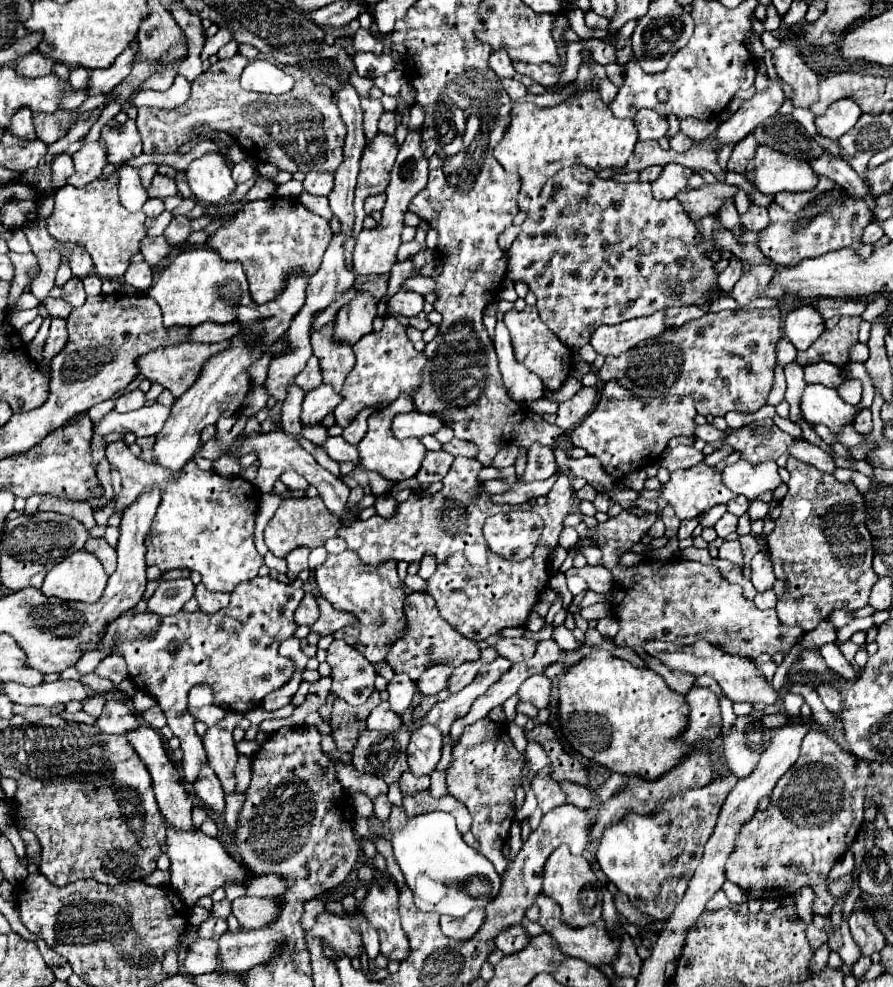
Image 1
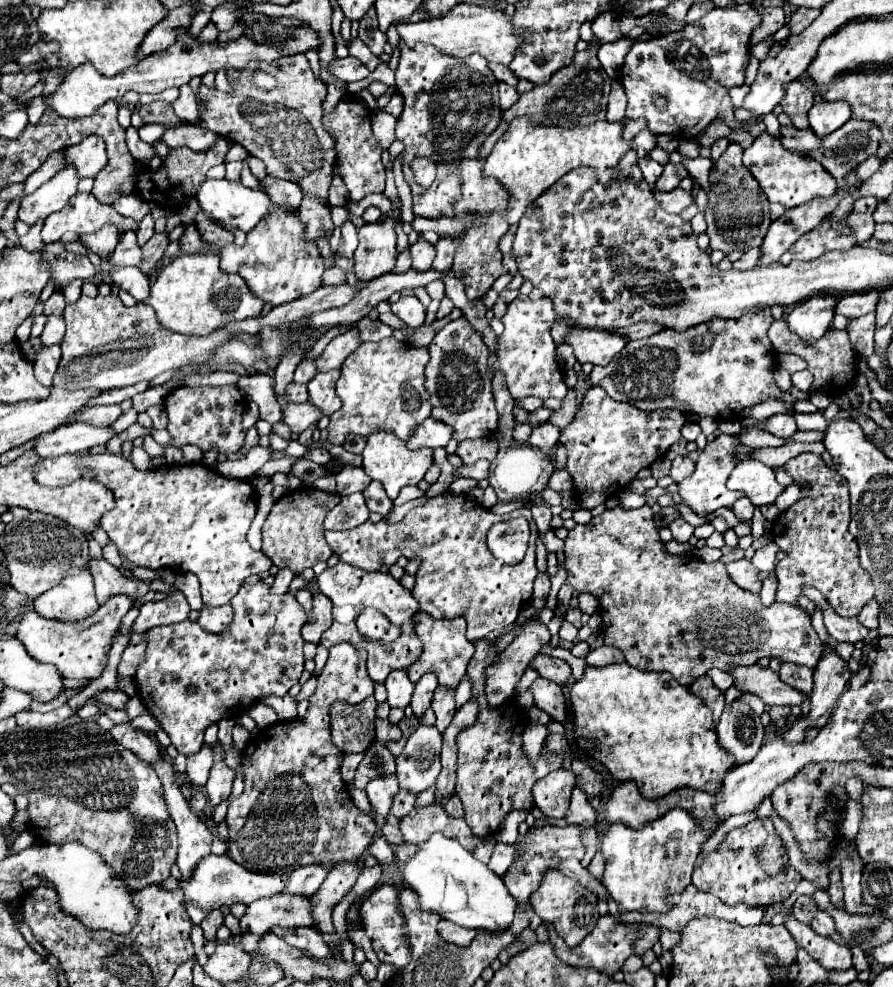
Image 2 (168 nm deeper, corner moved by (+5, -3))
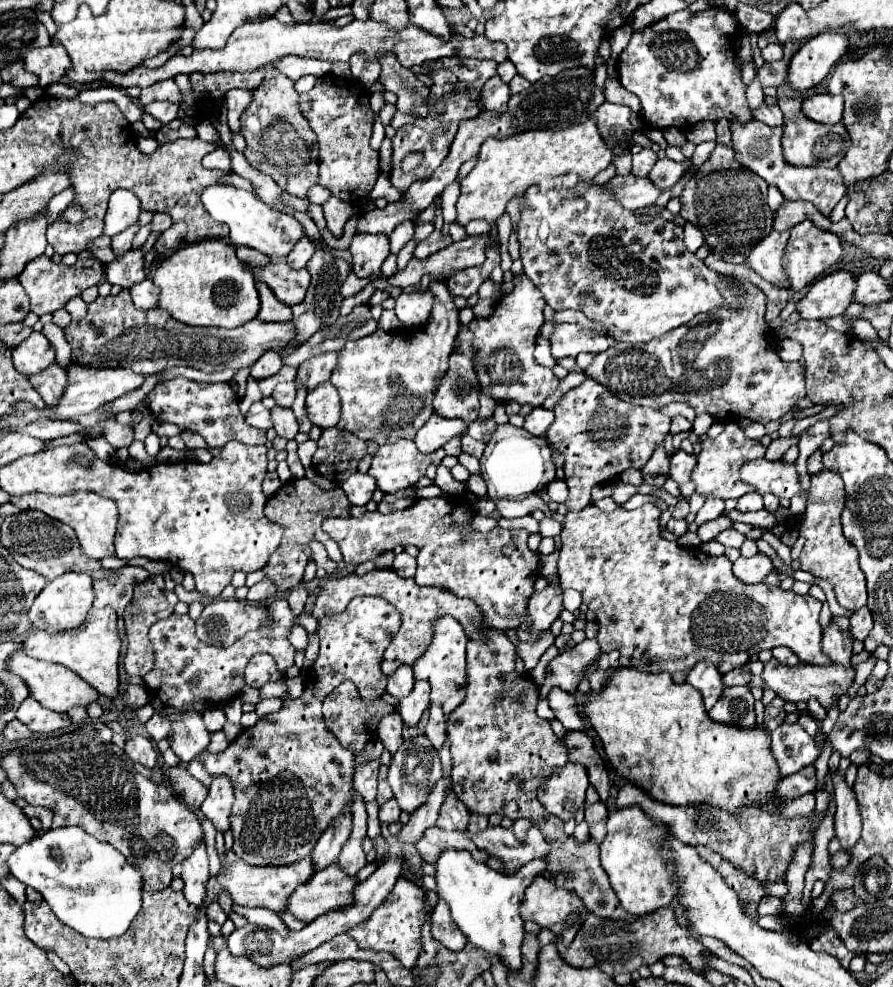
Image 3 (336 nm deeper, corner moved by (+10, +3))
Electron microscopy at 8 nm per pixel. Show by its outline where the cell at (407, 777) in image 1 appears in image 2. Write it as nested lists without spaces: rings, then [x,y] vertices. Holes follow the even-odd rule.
[[[398,791],[398,795],[394,797],[394,803],[392,803],[390,813],[392,813],[392,815],[396,815],[396,817],[400,819],[400,817],[408,815],[408,813],[414,809],[414,803],[416,803],[416,797],[414,797],[414,795]]]

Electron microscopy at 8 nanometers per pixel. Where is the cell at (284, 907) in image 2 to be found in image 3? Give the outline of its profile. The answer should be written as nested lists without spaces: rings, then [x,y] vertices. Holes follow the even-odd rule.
[[[331,863],[323,871],[317,871],[307,883],[299,885],[279,913],[291,913],[295,919],[311,923],[327,911],[349,905],[355,885],[355,877],[345,875],[337,863]]]

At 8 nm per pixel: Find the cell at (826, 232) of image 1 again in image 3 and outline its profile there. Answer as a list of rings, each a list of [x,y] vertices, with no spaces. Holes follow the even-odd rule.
[[[809,219],[795,225],[791,229],[791,237],[787,241],[785,247],[785,255],[783,255],[783,267],[791,279],[791,287],[795,291],[803,289],[807,283],[811,283],[817,275],[821,275],[827,267],[831,267],[833,263],[837,263],[837,259],[841,257],[841,241],[839,237],[835,237],[829,231],[823,231],[819,227],[815,227]]]

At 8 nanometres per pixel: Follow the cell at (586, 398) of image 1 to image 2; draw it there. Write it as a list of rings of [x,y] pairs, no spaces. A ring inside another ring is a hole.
[[[542,407],[531,412],[527,421],[535,426],[546,422],[551,417],[552,413],[554,413],[553,410]]]

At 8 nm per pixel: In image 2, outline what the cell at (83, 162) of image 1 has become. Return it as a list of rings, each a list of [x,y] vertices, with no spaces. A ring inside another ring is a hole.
[[[64,167],[48,183],[44,183],[38,191],[22,199],[18,219],[24,221],[26,225],[34,225],[46,219],[48,215],[60,211],[70,201],[70,197],[76,193],[78,181],[80,179],[74,173],[74,169]]]

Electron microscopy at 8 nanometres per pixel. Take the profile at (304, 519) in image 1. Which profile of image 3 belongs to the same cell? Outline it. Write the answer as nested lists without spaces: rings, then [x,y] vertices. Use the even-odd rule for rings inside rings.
[[[307,477],[291,479],[267,501],[267,505],[265,505],[267,519],[271,519],[273,523],[283,527],[283,539],[281,539],[277,551],[269,557],[269,563],[265,565],[267,577],[271,577],[277,583],[279,591],[295,589],[301,583],[305,565],[309,561],[307,547],[313,541],[315,531],[321,527],[323,519],[345,517],[345,515],[349,515],[347,511],[349,511],[349,501],[347,501],[347,495],[339,487],[323,491],[321,487],[311,483]]]

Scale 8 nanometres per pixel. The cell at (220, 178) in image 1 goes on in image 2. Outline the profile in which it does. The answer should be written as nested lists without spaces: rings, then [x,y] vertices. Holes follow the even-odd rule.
[[[206,179],[200,189],[198,189],[198,203],[202,207],[202,211],[216,221],[218,225],[226,227],[226,229],[240,229],[244,233],[252,231],[262,219],[266,219],[272,213],[270,207],[270,199],[264,191],[256,191],[256,189],[248,189],[244,187],[240,181],[226,181],[226,179]]]

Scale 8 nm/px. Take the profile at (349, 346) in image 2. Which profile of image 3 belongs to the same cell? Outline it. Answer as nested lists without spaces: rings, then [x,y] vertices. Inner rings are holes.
[[[329,351],[329,353],[321,353],[313,359],[307,359],[305,363],[299,365],[297,371],[297,381],[303,381],[303,385],[307,389],[317,387],[319,383],[325,383],[331,377],[333,367],[337,365],[339,353],[337,351]]]

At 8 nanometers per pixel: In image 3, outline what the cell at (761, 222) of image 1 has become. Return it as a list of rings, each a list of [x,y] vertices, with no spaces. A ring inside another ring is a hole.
[[[717,145],[711,159],[697,171],[697,177],[687,183],[681,195],[681,217],[705,235],[705,243],[711,249],[747,255],[749,249],[773,229],[773,211],[767,205],[767,183],[737,163],[733,147],[723,147],[725,145]]]

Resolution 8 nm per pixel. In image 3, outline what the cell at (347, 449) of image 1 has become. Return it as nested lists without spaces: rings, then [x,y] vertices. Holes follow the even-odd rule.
[[[353,473],[339,487],[345,491],[345,495],[353,505],[365,505],[375,491],[375,479],[363,473]]]

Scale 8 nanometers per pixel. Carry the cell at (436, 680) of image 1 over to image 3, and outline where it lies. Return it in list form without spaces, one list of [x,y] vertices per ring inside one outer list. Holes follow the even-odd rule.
[[[415,681],[415,687],[409,697],[399,701],[399,715],[405,725],[417,725],[421,713],[429,707],[429,683]]]

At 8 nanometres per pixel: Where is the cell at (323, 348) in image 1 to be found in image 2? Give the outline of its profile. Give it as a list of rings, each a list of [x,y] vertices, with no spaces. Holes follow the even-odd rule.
[[[330,371],[330,373],[318,373],[310,383],[308,383],[308,395],[310,401],[320,409],[322,415],[330,417],[334,411],[342,407],[340,397],[336,395],[336,381],[340,377],[340,371]]]

